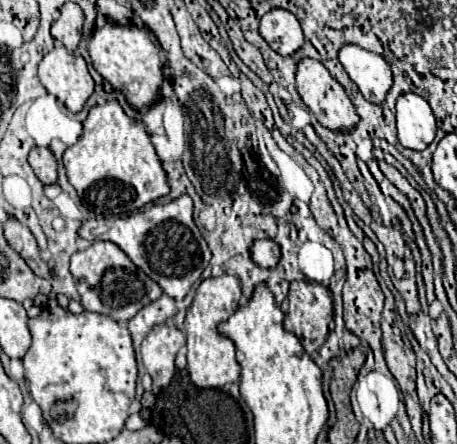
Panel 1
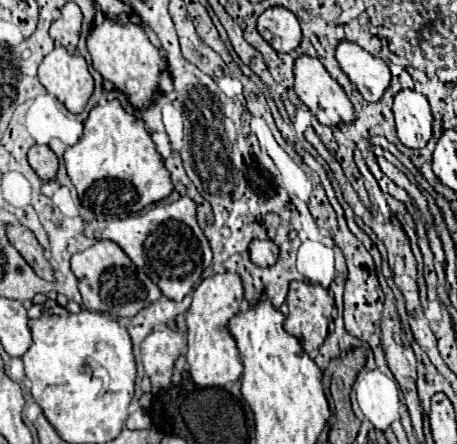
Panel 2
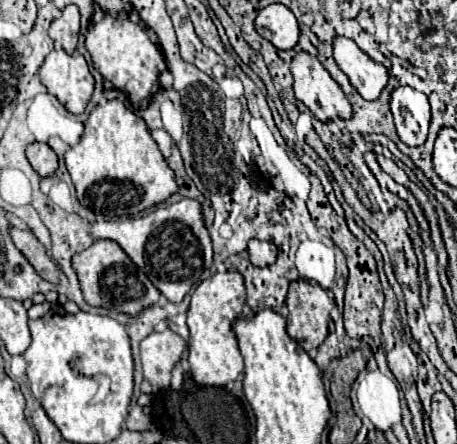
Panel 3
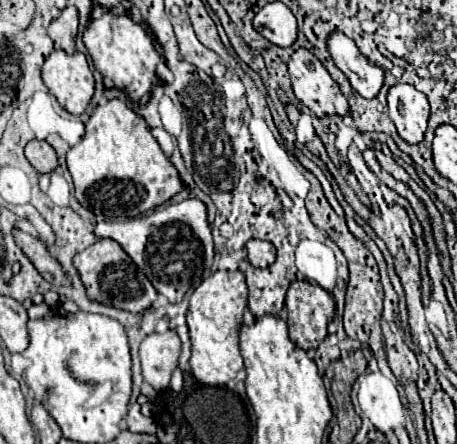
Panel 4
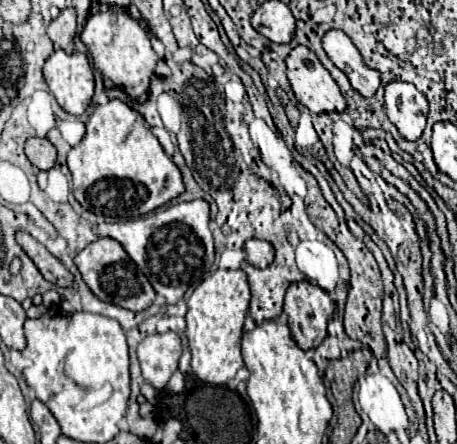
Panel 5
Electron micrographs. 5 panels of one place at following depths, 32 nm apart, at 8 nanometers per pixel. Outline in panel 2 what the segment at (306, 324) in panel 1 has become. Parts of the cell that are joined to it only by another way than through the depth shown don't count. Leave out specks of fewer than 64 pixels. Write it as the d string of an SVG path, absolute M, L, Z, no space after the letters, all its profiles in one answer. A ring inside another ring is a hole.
M300 280L290 282L286 302L290 308L284 320L286 332L296 336L308 354L312 350L318 350L328 336L334 298L320 284Z

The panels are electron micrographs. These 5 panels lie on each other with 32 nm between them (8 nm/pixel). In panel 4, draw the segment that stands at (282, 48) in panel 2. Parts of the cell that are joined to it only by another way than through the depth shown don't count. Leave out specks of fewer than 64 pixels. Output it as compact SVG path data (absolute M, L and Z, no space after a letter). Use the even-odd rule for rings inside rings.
M282 2L266 4L254 16L254 30L280 48L288 48L298 38L296 18Z

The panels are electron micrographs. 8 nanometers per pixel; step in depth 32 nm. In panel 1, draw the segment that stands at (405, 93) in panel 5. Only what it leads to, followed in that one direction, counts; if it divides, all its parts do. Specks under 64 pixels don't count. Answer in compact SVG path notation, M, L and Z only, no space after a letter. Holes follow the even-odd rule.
M402 94L396 102L398 140L404 148L422 152L436 138L436 118L428 102L418 94Z

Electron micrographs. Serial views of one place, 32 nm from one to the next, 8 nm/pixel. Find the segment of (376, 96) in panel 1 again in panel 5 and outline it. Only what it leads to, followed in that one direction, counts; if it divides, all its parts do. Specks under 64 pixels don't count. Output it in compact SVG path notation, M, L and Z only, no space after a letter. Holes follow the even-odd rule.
M330 30L324 36L324 50L330 60L348 76L354 90L364 98L372 98L380 88L380 72L370 68L354 42L342 30Z

